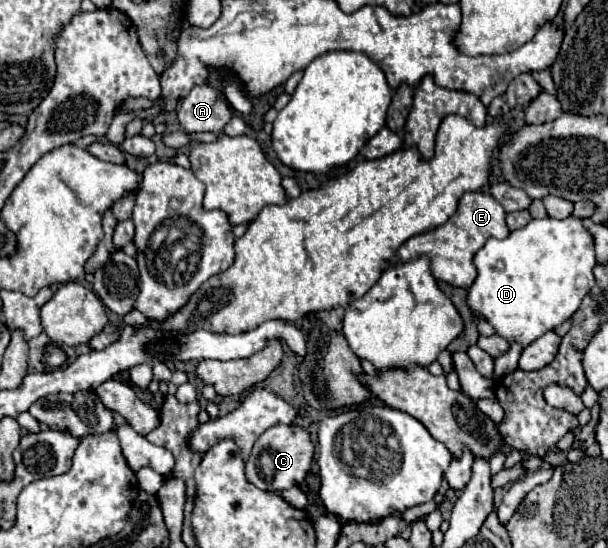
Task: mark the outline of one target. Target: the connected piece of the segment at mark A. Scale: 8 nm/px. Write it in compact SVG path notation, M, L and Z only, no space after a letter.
M208 84L194 86L190 94L180 102L178 120L184 132L216 132L220 134L232 118L232 108L222 96Z

